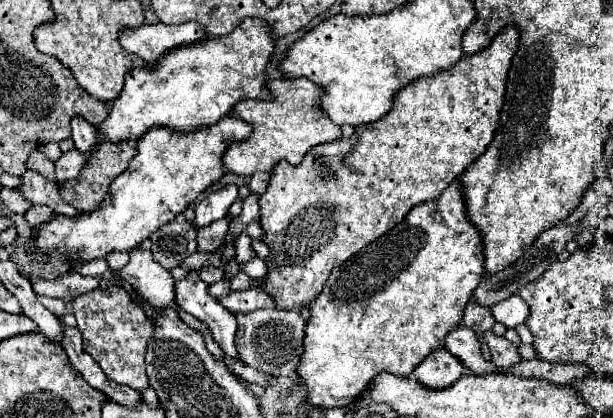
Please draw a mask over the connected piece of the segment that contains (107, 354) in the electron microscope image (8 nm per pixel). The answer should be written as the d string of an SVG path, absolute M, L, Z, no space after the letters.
M107 284L105 288L77 296L73 302L63 302L47 296L39 296L39 302L57 316L73 314L77 318L77 328L83 334L83 350L93 356L109 380L143 392L149 386L143 356L147 350L147 340L151 338L151 322L147 320L143 309L132 300L127 298L127 302L123 302L123 296L127 294L117 294L115 284Z

